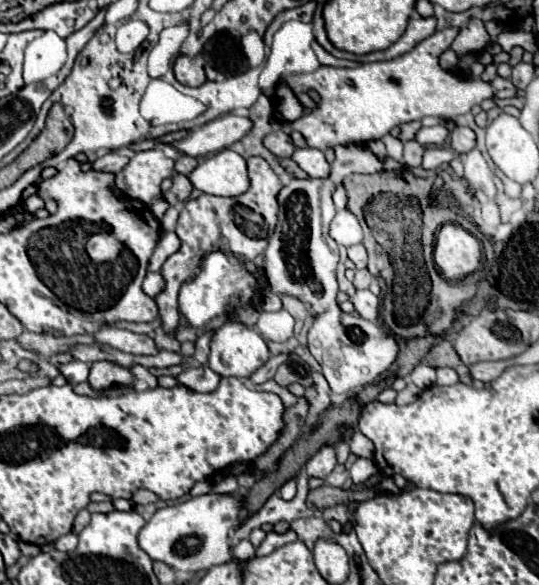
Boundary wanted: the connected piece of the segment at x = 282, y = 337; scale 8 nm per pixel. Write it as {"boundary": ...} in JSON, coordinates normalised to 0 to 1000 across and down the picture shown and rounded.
{"boundary":[[[519,528],[512,535],[486,532],[475,562],[490,579],[523,586],[545,573],[545,542],[531,528]]]}

